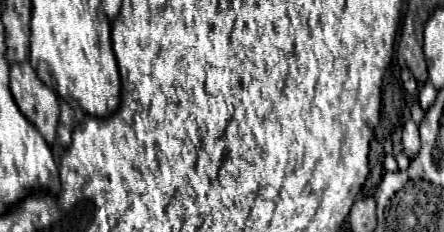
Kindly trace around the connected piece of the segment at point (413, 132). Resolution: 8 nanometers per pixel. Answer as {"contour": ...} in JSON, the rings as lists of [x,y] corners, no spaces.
{"contour":[[[412,119],[403,124],[401,142],[404,154],[408,158],[414,158],[418,154],[418,148],[420,148],[419,129]]]}

